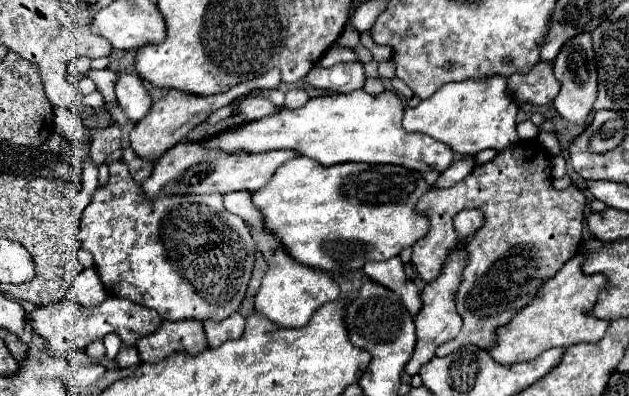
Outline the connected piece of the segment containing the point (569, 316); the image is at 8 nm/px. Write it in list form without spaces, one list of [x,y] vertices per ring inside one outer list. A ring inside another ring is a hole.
[[[574,256],[568,260],[562,270],[550,278],[542,288],[536,292],[536,296],[522,308],[508,324],[500,326],[496,330],[496,344],[488,350],[490,356],[500,364],[514,364],[514,362],[528,362],[540,356],[542,352],[550,348],[568,348],[580,342],[596,342],[604,336],[610,322],[604,322],[600,318],[594,318],[588,314],[594,300],[598,298],[600,288],[604,288],[606,278],[602,274],[586,276],[582,272],[582,260],[584,256]]]

